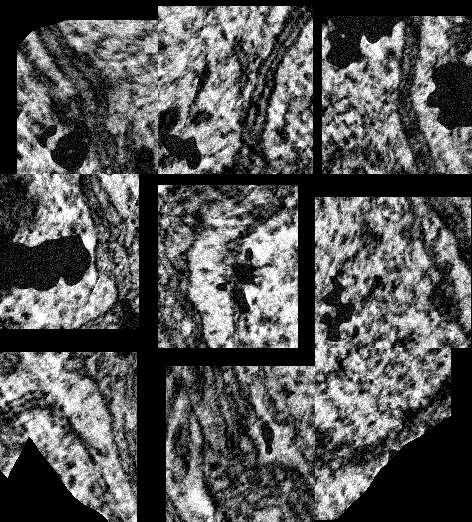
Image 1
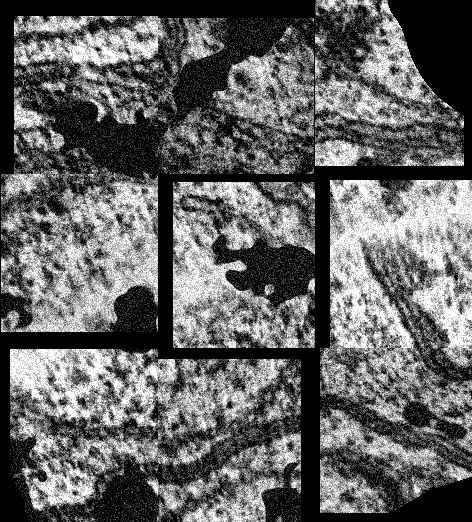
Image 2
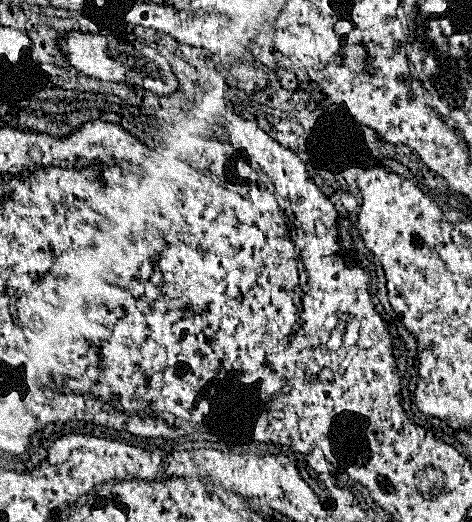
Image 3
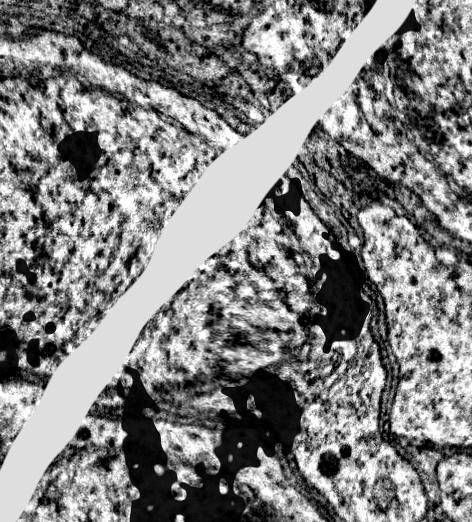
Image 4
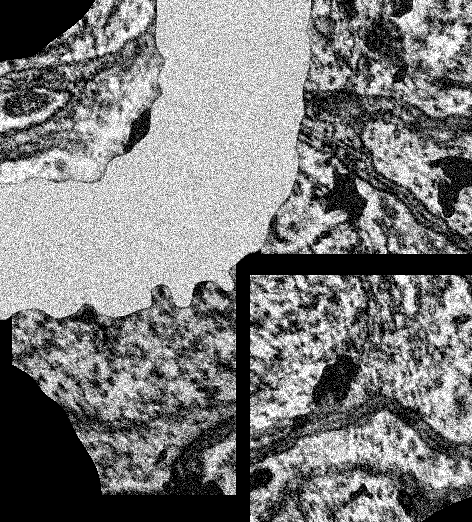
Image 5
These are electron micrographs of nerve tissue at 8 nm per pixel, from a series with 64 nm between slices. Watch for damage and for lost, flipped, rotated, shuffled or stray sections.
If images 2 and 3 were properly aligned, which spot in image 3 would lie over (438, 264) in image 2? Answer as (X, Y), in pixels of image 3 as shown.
(425, 303)

